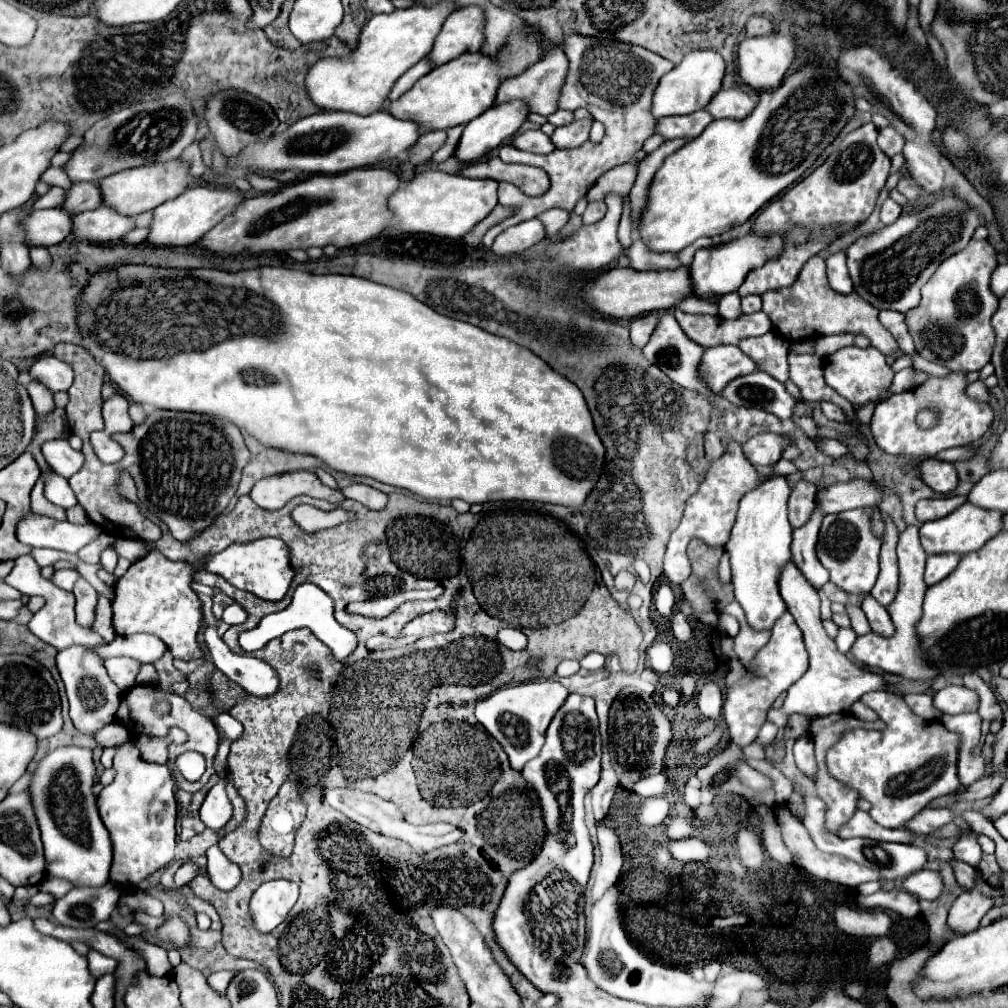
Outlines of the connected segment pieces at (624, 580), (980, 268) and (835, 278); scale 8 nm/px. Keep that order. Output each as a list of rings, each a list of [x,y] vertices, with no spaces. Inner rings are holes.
[[[620,571],[620,573],[614,577],[614,585],[616,585],[616,589],[620,589],[620,591],[632,591],[634,583],[636,583],[636,575],[630,573],[630,571]]]
[[[972,239],[968,247],[940,263],[934,277],[922,287],[920,305],[906,313],[906,325],[916,343],[916,351],[924,359],[962,373],[980,371],[990,363],[994,349],[990,319],[998,309],[998,299],[990,289],[990,275],[996,265],[996,251],[986,239]]]
[[[844,251],[830,255],[828,261],[826,261],[826,265],[828,265],[828,281],[830,281],[830,287],[836,293],[842,293],[842,295],[852,293],[852,281],[850,281],[850,275],[848,275]]]

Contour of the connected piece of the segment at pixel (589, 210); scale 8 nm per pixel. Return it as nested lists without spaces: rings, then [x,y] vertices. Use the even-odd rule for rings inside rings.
[[[594,201],[594,203],[588,203],[584,215],[582,215],[582,223],[584,225],[592,225],[592,223],[598,223],[606,213],[606,203],[604,201]]]

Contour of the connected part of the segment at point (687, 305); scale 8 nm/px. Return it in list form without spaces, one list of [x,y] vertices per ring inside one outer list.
[[[684,299],[680,305],[678,305],[682,311],[686,313],[708,313],[708,315],[716,315],[718,313],[718,307],[716,305],[710,305],[706,301],[700,301],[700,299]]]

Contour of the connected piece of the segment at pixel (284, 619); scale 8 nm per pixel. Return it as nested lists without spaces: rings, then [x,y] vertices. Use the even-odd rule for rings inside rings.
[[[314,583],[298,585],[296,591],[294,591],[294,595],[292,595],[292,603],[290,603],[286,609],[282,609],[282,611],[278,611],[278,613],[266,615],[266,617],[258,623],[258,627],[254,627],[254,629],[240,631],[238,641],[240,641],[240,647],[242,647],[246,653],[250,653],[250,651],[262,649],[268,641],[272,641],[272,639],[276,639],[276,637],[280,637],[280,635],[284,635],[284,633],[288,633],[288,631],[292,631],[292,629],[300,629],[300,627],[312,629],[312,633],[314,633],[320,641],[324,641],[324,643],[332,649],[332,653],[334,653],[338,659],[346,659],[346,657],[354,651],[354,647],[356,647],[356,635],[354,635],[352,631],[348,631],[346,627],[342,627],[342,625],[334,619],[334,603],[332,603],[330,595],[324,593],[320,587],[316,587]]]

